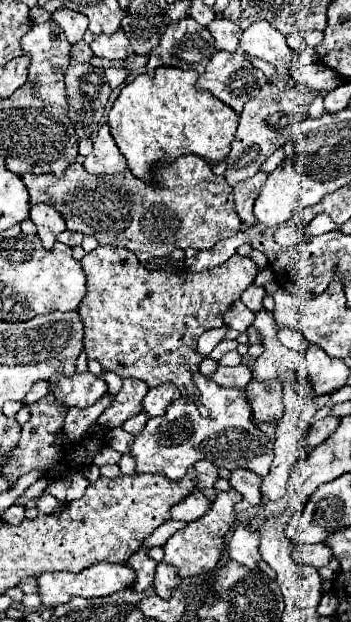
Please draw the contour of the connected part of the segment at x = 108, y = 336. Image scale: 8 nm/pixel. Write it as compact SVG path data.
M113 246L95 248L81 260L83 272L87 276L87 294L79 304L79 316L85 324L85 354L87 360L97 360L103 370L115 372L121 378L143 380L149 388L171 382L179 388L183 398L197 400L197 386L193 384L193 374L199 372L199 364L205 358L197 352L197 338L211 330L223 326L223 314L241 298L245 288L255 280L259 268L251 258L235 254L223 266L205 272L171 272L147 270L133 252L119 250Z

